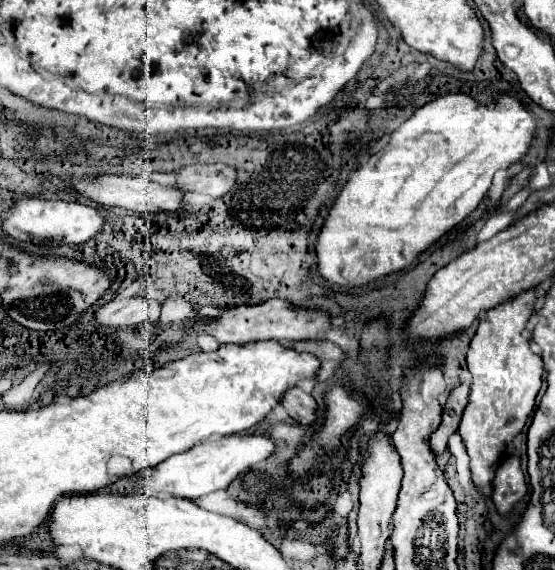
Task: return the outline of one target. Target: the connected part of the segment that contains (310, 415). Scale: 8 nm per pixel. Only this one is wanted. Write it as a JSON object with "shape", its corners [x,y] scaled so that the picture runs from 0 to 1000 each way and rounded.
{"shape":[[[523,681],[512,698],[508,698],[508,712],[523,723],[523,730],[541,744],[541,747],[562,747],[569,740],[569,719],[573,709],[569,702],[551,691],[544,681]]]}

